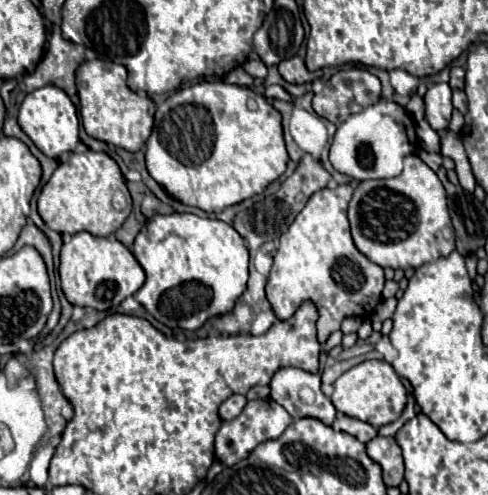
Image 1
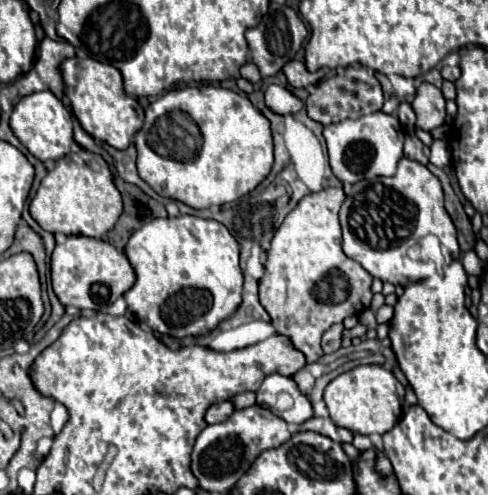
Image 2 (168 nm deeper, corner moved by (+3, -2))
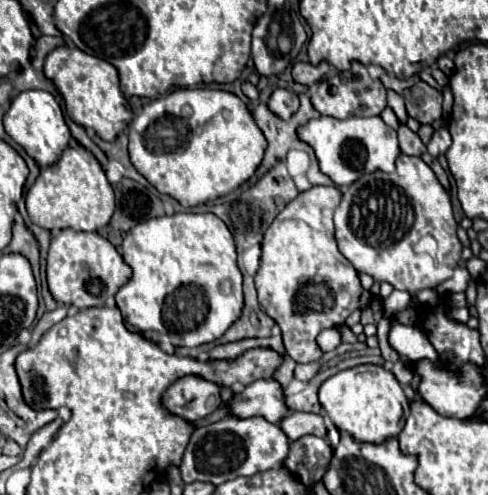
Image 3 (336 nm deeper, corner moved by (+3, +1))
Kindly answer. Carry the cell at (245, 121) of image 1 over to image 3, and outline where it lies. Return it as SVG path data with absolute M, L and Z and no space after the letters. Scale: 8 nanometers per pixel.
M179 88L145 104L141 114L129 124L129 154L133 166L149 184L189 208L225 196L247 182L265 154L265 136L257 132L251 112L235 94L213 88Z

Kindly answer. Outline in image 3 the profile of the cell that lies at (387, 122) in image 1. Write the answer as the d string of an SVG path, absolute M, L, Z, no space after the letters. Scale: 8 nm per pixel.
M321 116L317 120L309 120L305 126L299 126L297 132L303 142L313 146L321 172L325 172L337 186L353 184L365 172L395 172L395 160L401 154L397 132L387 126L381 116L353 116L345 120Z

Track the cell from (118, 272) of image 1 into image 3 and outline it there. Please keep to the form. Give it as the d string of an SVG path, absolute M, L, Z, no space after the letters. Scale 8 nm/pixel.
M65 228L51 240L47 256L47 284L51 296L61 304L77 308L103 306L109 296L115 296L119 288L129 282L129 278L131 268L125 264L123 256L97 232L77 232L73 228Z

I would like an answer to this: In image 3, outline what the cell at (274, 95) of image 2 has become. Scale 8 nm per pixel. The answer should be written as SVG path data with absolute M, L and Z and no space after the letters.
M277 88L271 96L269 96L269 102L267 102L269 110L273 114L277 114L279 118L283 120L289 120L297 108L299 108L299 96L295 92L289 92L285 88Z

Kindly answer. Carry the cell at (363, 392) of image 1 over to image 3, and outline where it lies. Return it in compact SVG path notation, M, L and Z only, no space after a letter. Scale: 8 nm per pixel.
M361 364L327 378L319 388L319 402L339 432L347 432L359 442L375 444L401 432L403 414L409 406L395 374L377 364Z

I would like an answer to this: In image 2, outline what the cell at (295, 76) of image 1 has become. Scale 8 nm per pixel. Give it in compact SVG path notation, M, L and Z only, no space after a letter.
M291 61L291 63L287 63L287 65L283 67L283 73L285 73L287 81L289 81L293 87L309 87L309 85L313 85L313 83L317 83L317 81L323 79L323 73L321 73L321 71L309 73L307 67L305 67L305 63L301 63L301 61Z

